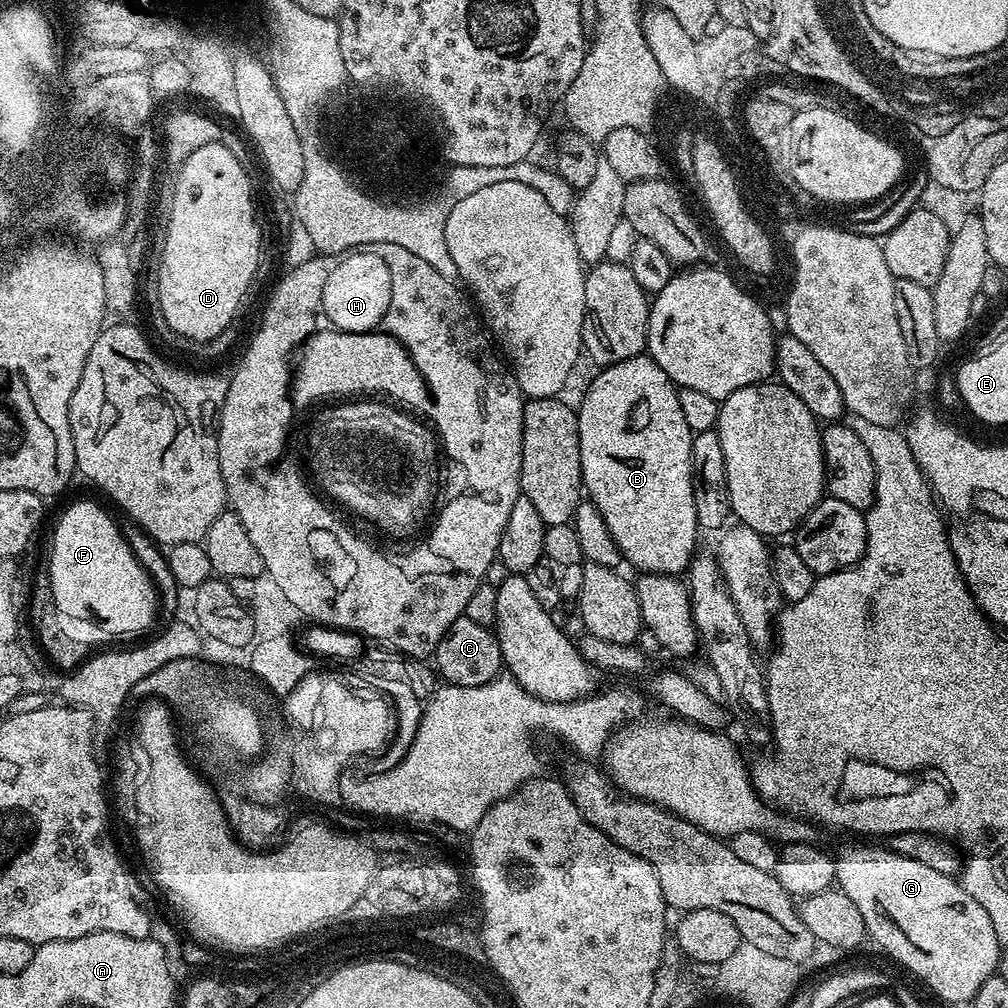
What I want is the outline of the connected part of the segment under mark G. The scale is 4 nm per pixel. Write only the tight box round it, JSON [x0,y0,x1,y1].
[834,844,1002,1005]

